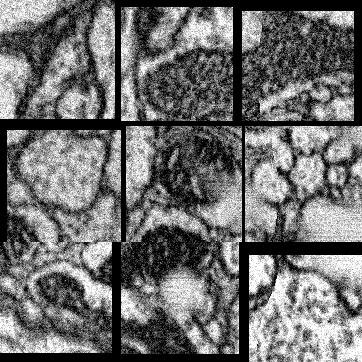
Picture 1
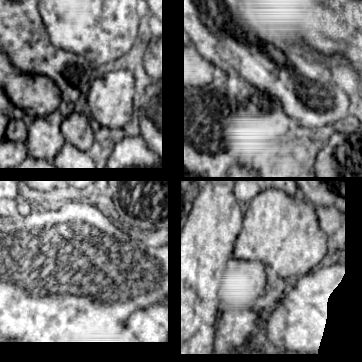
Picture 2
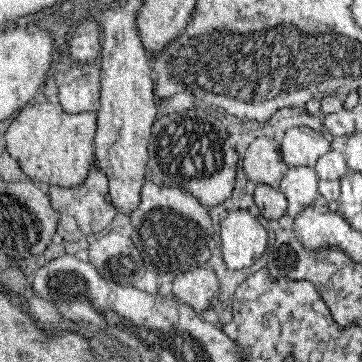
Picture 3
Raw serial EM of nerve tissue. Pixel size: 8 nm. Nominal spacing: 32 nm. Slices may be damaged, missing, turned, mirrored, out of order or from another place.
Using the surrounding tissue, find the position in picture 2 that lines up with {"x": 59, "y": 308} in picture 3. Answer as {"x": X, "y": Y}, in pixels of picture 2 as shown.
{"x": 328, "y": 76}

